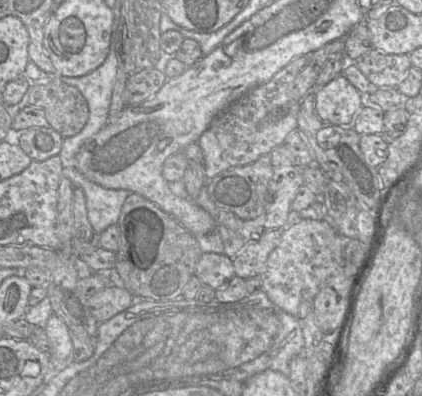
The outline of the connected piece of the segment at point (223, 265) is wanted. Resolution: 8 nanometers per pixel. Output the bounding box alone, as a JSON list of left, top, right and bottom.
[195,252,235,290]

